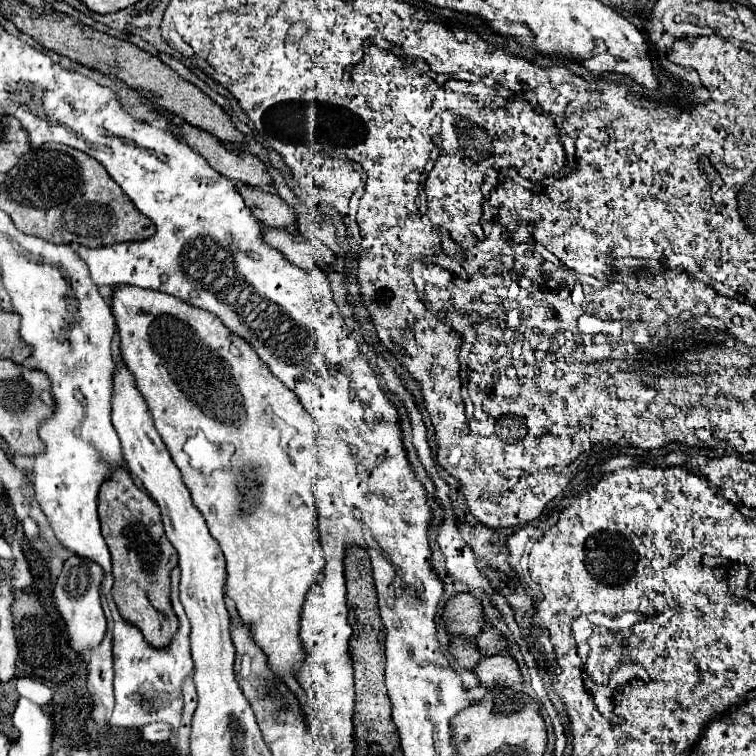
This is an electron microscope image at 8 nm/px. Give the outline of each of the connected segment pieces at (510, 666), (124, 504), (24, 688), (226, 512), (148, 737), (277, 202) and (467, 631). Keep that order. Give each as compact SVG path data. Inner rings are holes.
M505 652L481 658L479 664L473 668L473 672L477 674L481 686L485 688L501 688L501 686L513 686L523 682L515 658L507 656Z
M115 468L99 488L97 502L103 540L111 552L113 562L113 600L127 622L139 626L145 640L163 648L177 630L177 618L169 600L169 572L175 568L175 552L167 538L163 538L163 524L155 502L133 482L125 468Z
M34 677L17 678L17 692L25 698L29 698L31 702L45 706L51 702L51 689L45 686L43 680L37 680Z
M117 286L113 288L113 302L111 302L111 312L115 316L115 324L117 324L117 332L121 338L121 358L125 362L125 366L131 370L133 378L135 378L135 386L141 392L141 396L145 398L145 404L153 416L155 422L155 430L159 432L161 440L165 442L171 460L175 462L175 466L179 468L183 482L187 486L187 490L191 492L191 500L197 506L197 510L203 514L207 528L211 532L211 536L217 540L217 544L221 546L221 552L225 556L225 564L227 564L227 596L235 602L239 618L249 624L253 628L253 638L255 642L263 648L263 652L267 652L269 658L269 666L275 668L275 674L279 674L285 682L289 678L295 678L295 672L301 668L303 664L303 644L299 638L299 614L303 608L303 598L307 594L307 590L311 588L311 582L315 582L315 578L319 578L319 574L323 574L323 550L319 544L319 534L317 534L317 510L315 510L315 500L313 500L313 466L317 466L317 450L315 450L315 422L311 418L311 414L307 414L307 410L303 410L303 404L299 402L299 398L287 388L283 386L279 380L275 380L271 376L271 372L267 370L267 366L263 366L263 362L259 362L259 356L255 354L255 350L251 350L251 346L247 346L247 342L243 342L243 338L239 338L237 334L231 334L227 330L227 326L223 326L223 322L219 318L215 318L213 314L207 314L205 310L193 308L189 304L185 304L183 300L163 294L163 292L155 292L155 290L139 290L135 286ZM199 430L203 432L213 432L213 444L219 444L225 448L229 446L233 452L229 456L229 468L219 468L213 470L213 478L205 476L201 470L193 468L189 464L189 456L183 452L183 444L189 436L195 436Z
M153 722L153 724L141 726L139 732L141 732L141 738L145 742L155 744L155 742L165 742L169 738L169 734L171 734L171 728L167 724L163 724L163 722Z
M235 186L243 196L247 208L253 210L253 216L269 228L295 228L295 212L287 206L277 194L265 192L257 186Z
M467 592L447 600L441 614L441 622L445 632L465 638L475 638L487 626L481 602Z

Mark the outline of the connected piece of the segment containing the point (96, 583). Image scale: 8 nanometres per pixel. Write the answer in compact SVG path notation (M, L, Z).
M71 556L63 564L63 570L53 584L53 606L59 610L61 618L65 620L69 646L79 656L85 656L87 652L97 648L107 630L107 620L105 620L101 600L99 600L101 576L103 576L103 570L99 570L99 566L95 562L83 560L79 556Z

